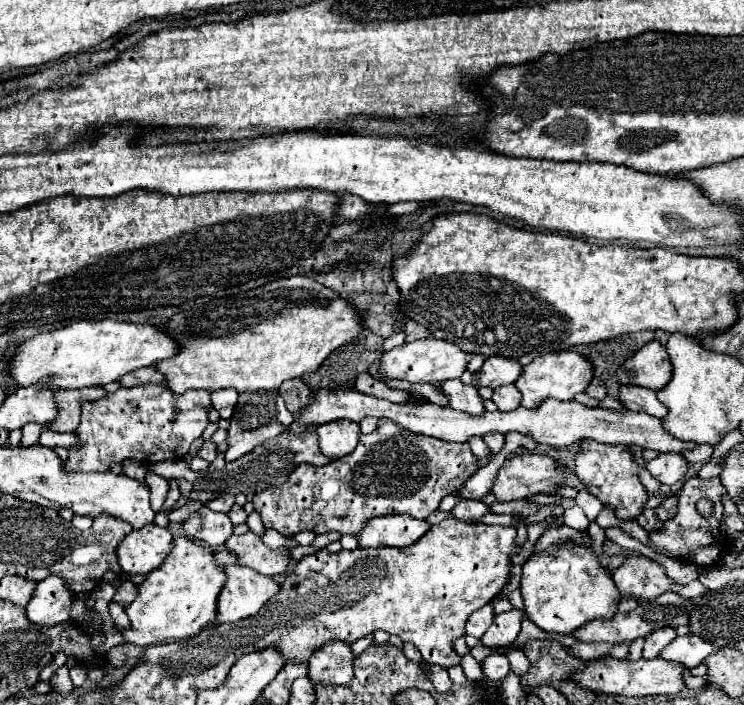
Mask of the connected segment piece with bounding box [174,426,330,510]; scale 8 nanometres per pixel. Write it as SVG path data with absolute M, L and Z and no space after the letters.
M308 426L306 432L302 432L302 434L290 434L290 432L280 434L278 438L266 440L260 446L256 446L250 454L244 454L242 458L238 458L234 462L226 462L226 466L222 470L204 474L196 482L192 482L192 492L188 496L180 496L180 500L174 504L174 510L186 506L188 502L208 504L210 500L218 498L220 494L232 494L232 496L236 496L238 492L240 494L256 494L256 492L262 492L272 486L282 486L288 480L290 470L294 470L300 464L312 464L312 466L328 464L330 460L324 454L320 454L318 440L316 440L312 428L314 426Z

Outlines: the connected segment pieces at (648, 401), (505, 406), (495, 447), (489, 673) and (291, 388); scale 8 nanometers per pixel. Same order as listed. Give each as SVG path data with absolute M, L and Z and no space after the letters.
M620 386L618 390L618 400L624 404L624 408L628 410L636 410L636 412L646 412L650 416L656 418L664 418L666 416L666 406L662 406L662 402L658 402L656 392L642 388L642 386Z
M500 386L494 390L492 400L498 406L498 410L507 412L520 406L522 395L514 386Z
M490 432L490 434L484 436L484 442L486 442L488 448L492 450L492 454L496 454L496 452L500 452L502 446L504 446L504 434L500 434L500 432Z
M488 656L484 660L484 676L492 681L502 680L510 670L511 666L506 656Z
M294 378L294 380L288 380L284 382L280 388L278 388L280 396L284 398L286 402L286 408L292 412L292 416L300 414L300 410L308 404L312 404L312 388L302 380L302 378Z

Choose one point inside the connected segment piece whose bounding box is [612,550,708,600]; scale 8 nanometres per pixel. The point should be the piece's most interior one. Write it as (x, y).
(639, 576)

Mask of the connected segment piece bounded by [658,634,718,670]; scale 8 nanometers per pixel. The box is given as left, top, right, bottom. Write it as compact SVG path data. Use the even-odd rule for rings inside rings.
M686 634L686 636L678 636L670 646L666 646L658 656L670 662L678 662L684 668L694 668L698 666L706 656L718 652L716 646L712 646L710 642L694 636L694 634Z

